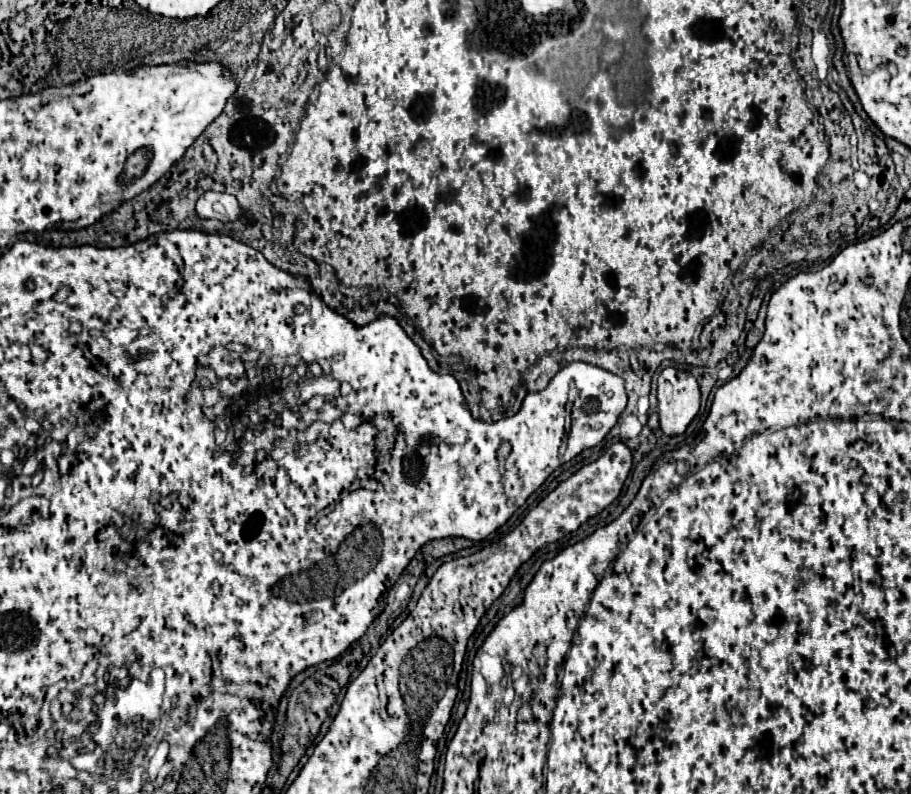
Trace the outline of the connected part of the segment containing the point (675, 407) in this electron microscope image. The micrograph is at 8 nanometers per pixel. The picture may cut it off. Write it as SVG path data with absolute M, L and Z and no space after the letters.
M664 368L658 376L658 416L666 436L684 434L700 410L700 388L688 370Z

